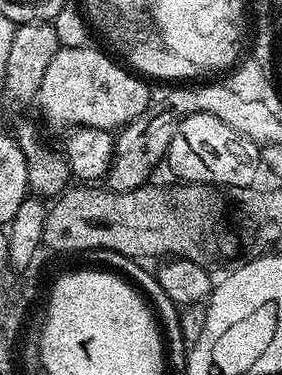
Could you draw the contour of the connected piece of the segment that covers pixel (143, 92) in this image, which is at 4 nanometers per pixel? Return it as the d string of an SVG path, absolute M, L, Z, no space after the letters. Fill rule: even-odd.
M93 44L80 48L64 46L58 49L56 56L52 56L52 64L48 64L44 72L44 84L40 84L36 99L37 105L42 105L43 116L52 125L65 128L91 126L114 132L151 109L150 90L145 86L146 82L115 61L105 49L102 50L97 50Z

